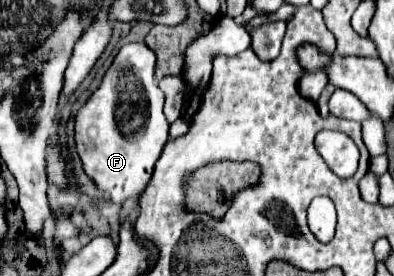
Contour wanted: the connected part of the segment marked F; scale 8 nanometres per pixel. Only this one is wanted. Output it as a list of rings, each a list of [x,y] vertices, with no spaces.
[[[125,43],[115,55],[105,77],[101,79],[101,85],[75,113],[75,147],[83,169],[93,179],[95,187],[103,191],[109,201],[121,207],[127,201],[139,201],[139,195],[151,181],[155,161],[159,159],[163,145],[167,143],[169,123],[163,115],[163,91],[155,83],[155,61],[155,53],[145,43]]]

